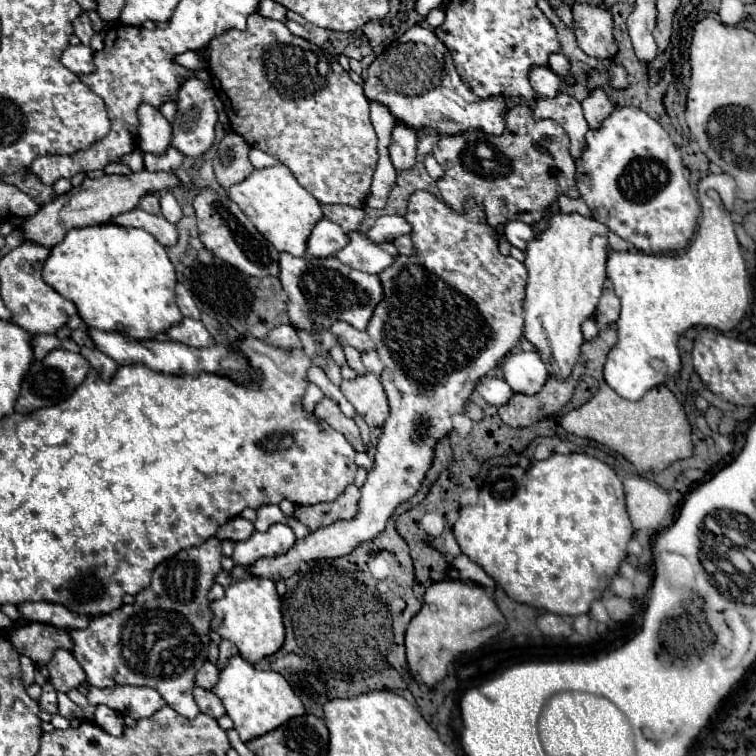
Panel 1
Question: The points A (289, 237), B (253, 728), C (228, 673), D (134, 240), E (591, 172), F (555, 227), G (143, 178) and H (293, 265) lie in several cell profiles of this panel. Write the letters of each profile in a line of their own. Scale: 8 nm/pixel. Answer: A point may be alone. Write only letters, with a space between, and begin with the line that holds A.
A
B C
D
E
F
G
H

